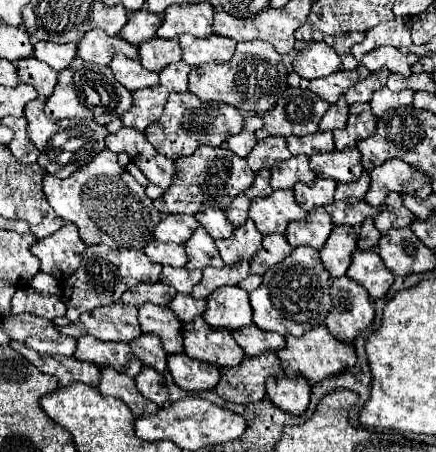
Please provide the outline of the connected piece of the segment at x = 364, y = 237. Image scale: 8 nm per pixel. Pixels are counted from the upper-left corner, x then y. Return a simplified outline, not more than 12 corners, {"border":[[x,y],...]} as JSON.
{"border":[[372,218],[358,228],[358,248],[372,250],[380,240]]}

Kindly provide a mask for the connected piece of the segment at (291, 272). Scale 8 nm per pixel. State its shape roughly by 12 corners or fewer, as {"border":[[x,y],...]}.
{"border":[[294,248],[250,292],[256,326],[302,336],[332,310],[316,250]]}

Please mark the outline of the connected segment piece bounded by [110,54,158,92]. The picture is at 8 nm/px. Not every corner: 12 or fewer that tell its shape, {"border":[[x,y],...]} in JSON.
{"border":[[116,54],[114,78],[130,92],[158,84],[158,74]]}

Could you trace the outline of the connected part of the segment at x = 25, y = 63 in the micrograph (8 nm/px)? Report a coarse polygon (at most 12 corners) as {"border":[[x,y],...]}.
{"border":[[22,58],[18,76],[48,98],[58,72],[38,58]]}

